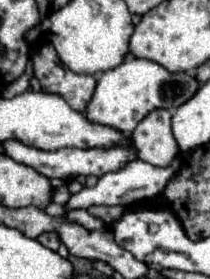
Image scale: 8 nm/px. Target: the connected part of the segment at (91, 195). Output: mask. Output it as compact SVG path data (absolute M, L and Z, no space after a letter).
M140 159L128 161L128 165L124 165L124 169L110 171L110 173L102 175L94 187L90 187L90 189L84 187L80 193L72 195L70 201L66 203L66 207L68 209L88 209L90 205L140 205L140 203L152 203L152 201L156 201L156 197L160 197L160 193L164 193L164 185L168 185L168 181L172 181L172 177L176 177L176 169L180 169L180 159L172 161L172 165L166 167L166 169L156 169L154 165L148 165Z

